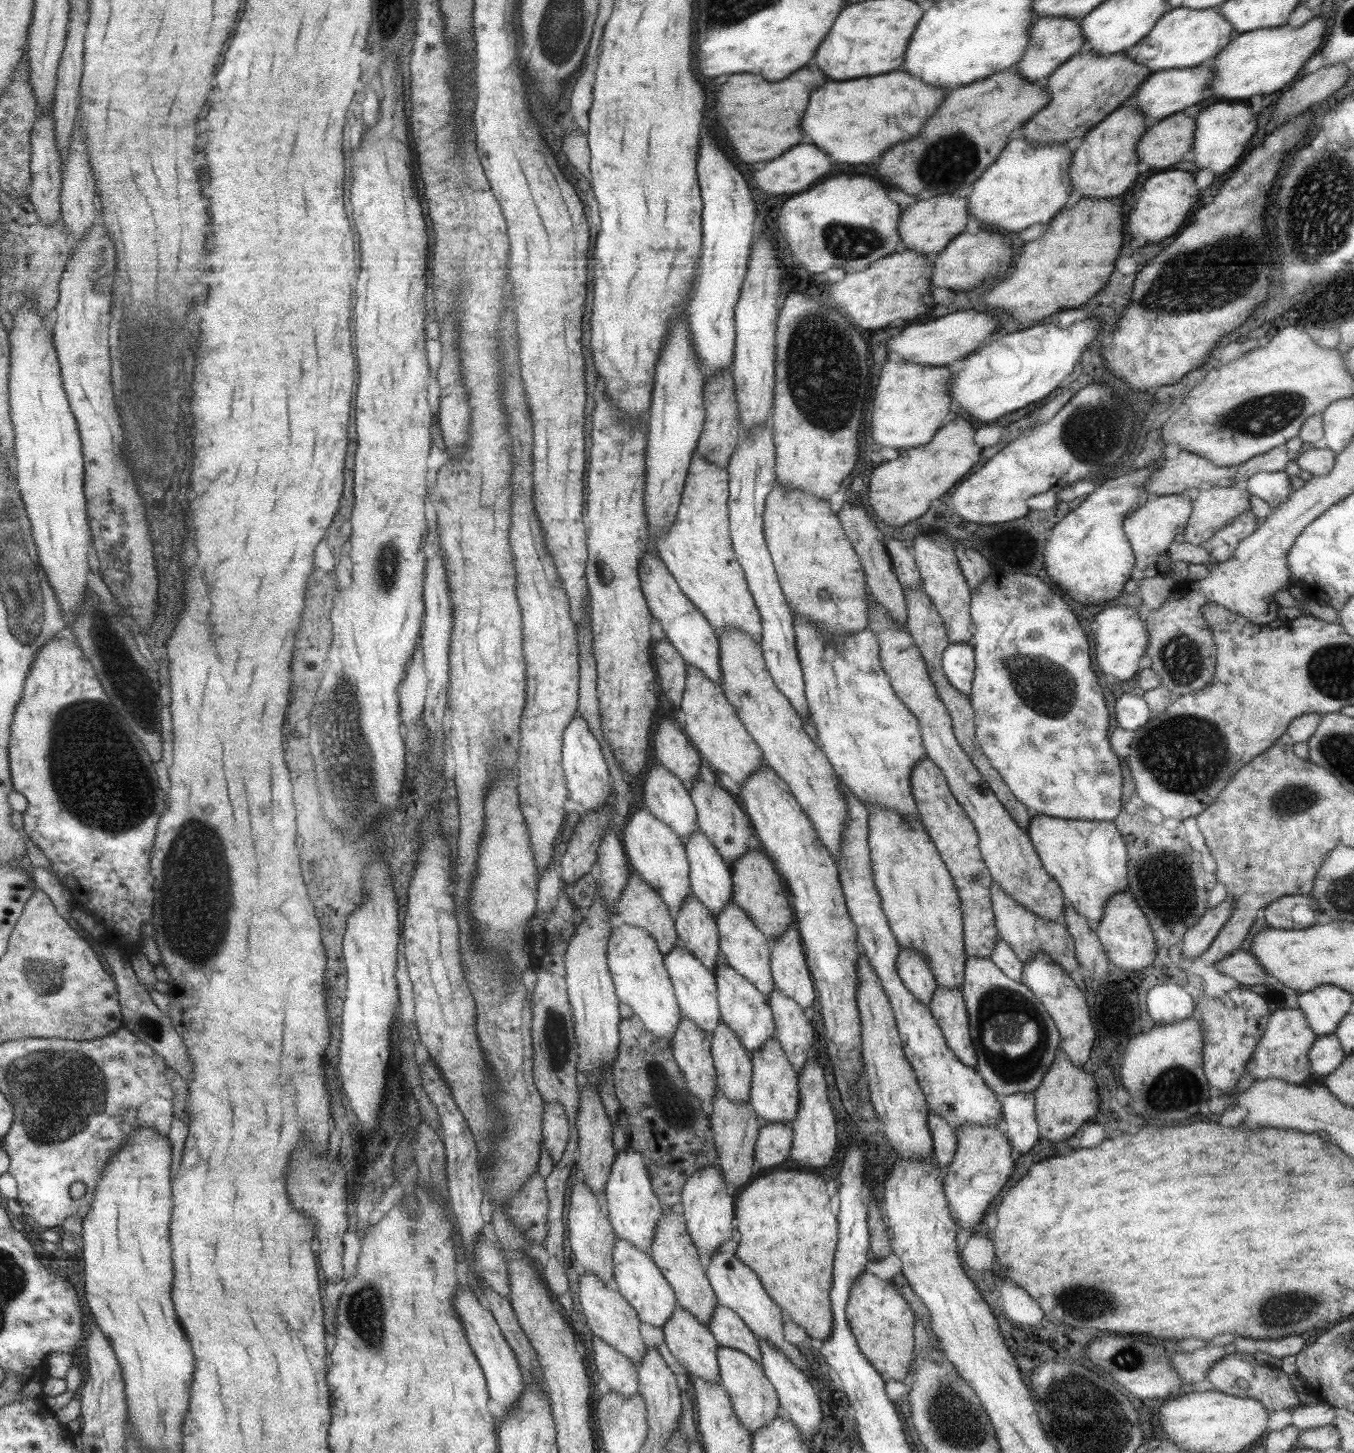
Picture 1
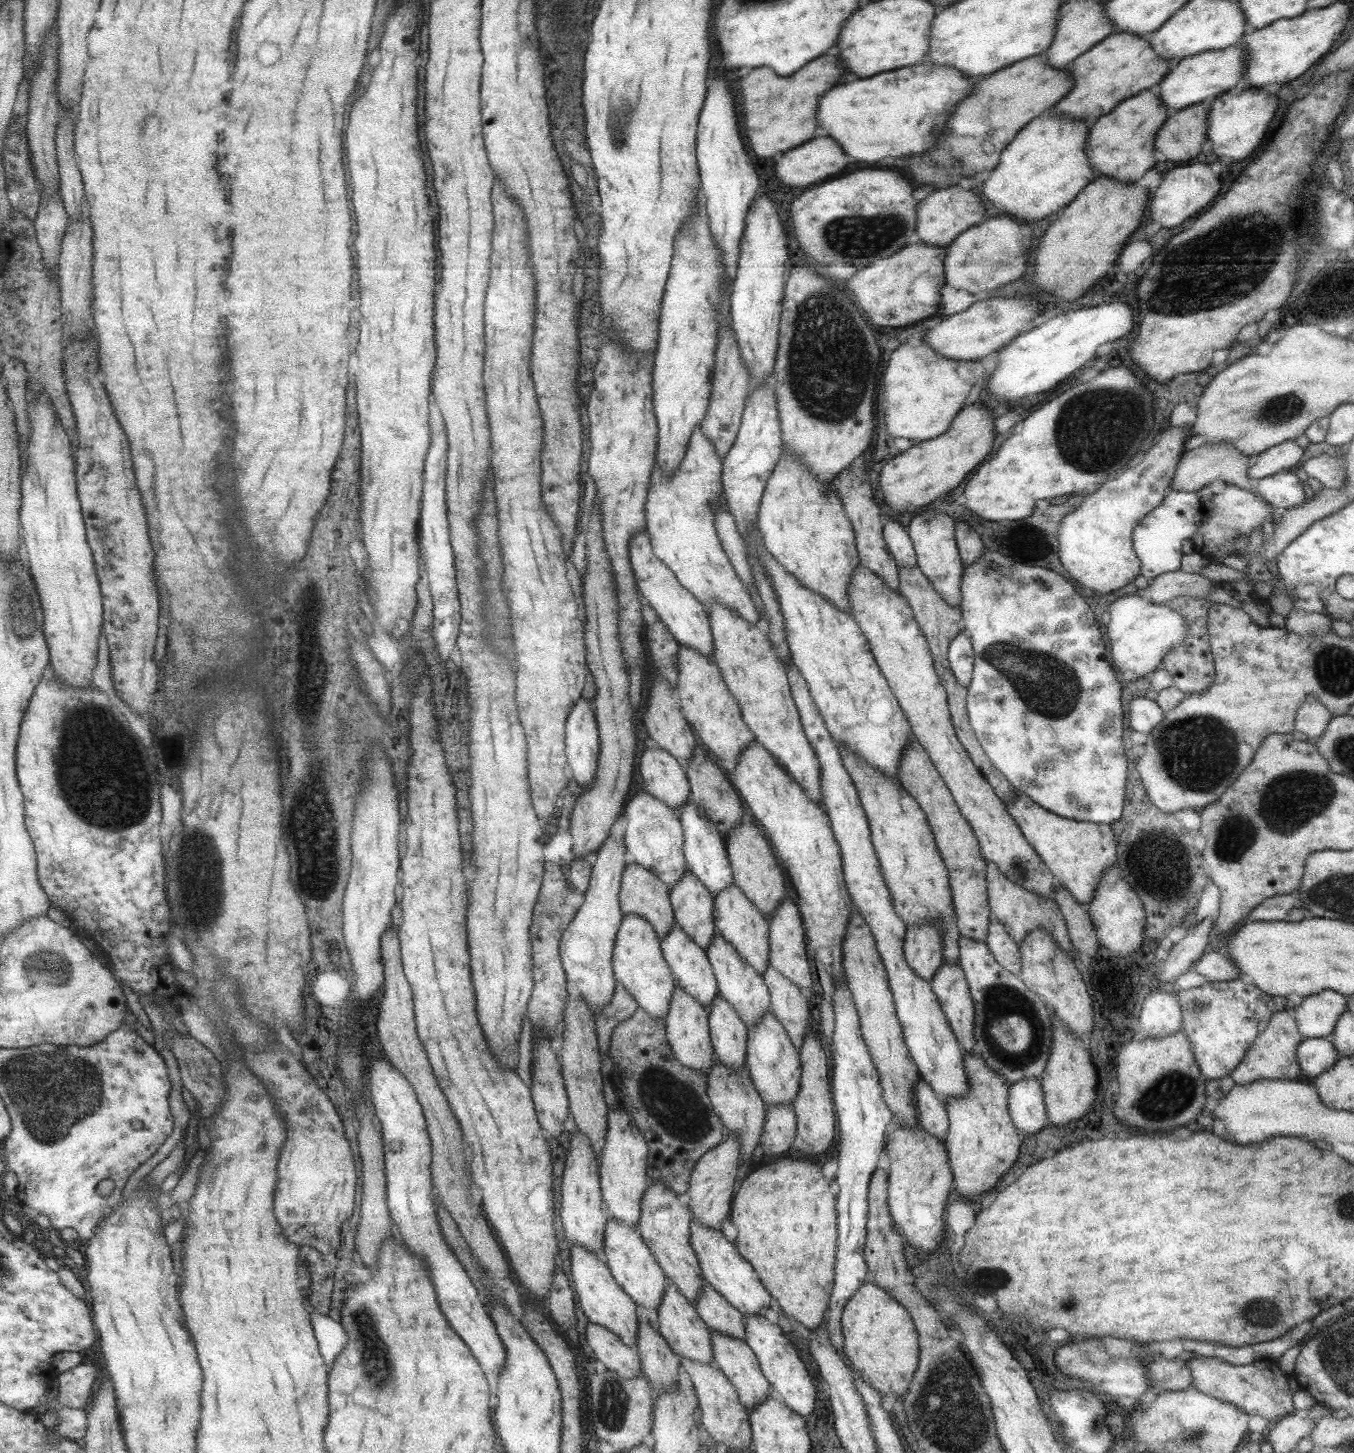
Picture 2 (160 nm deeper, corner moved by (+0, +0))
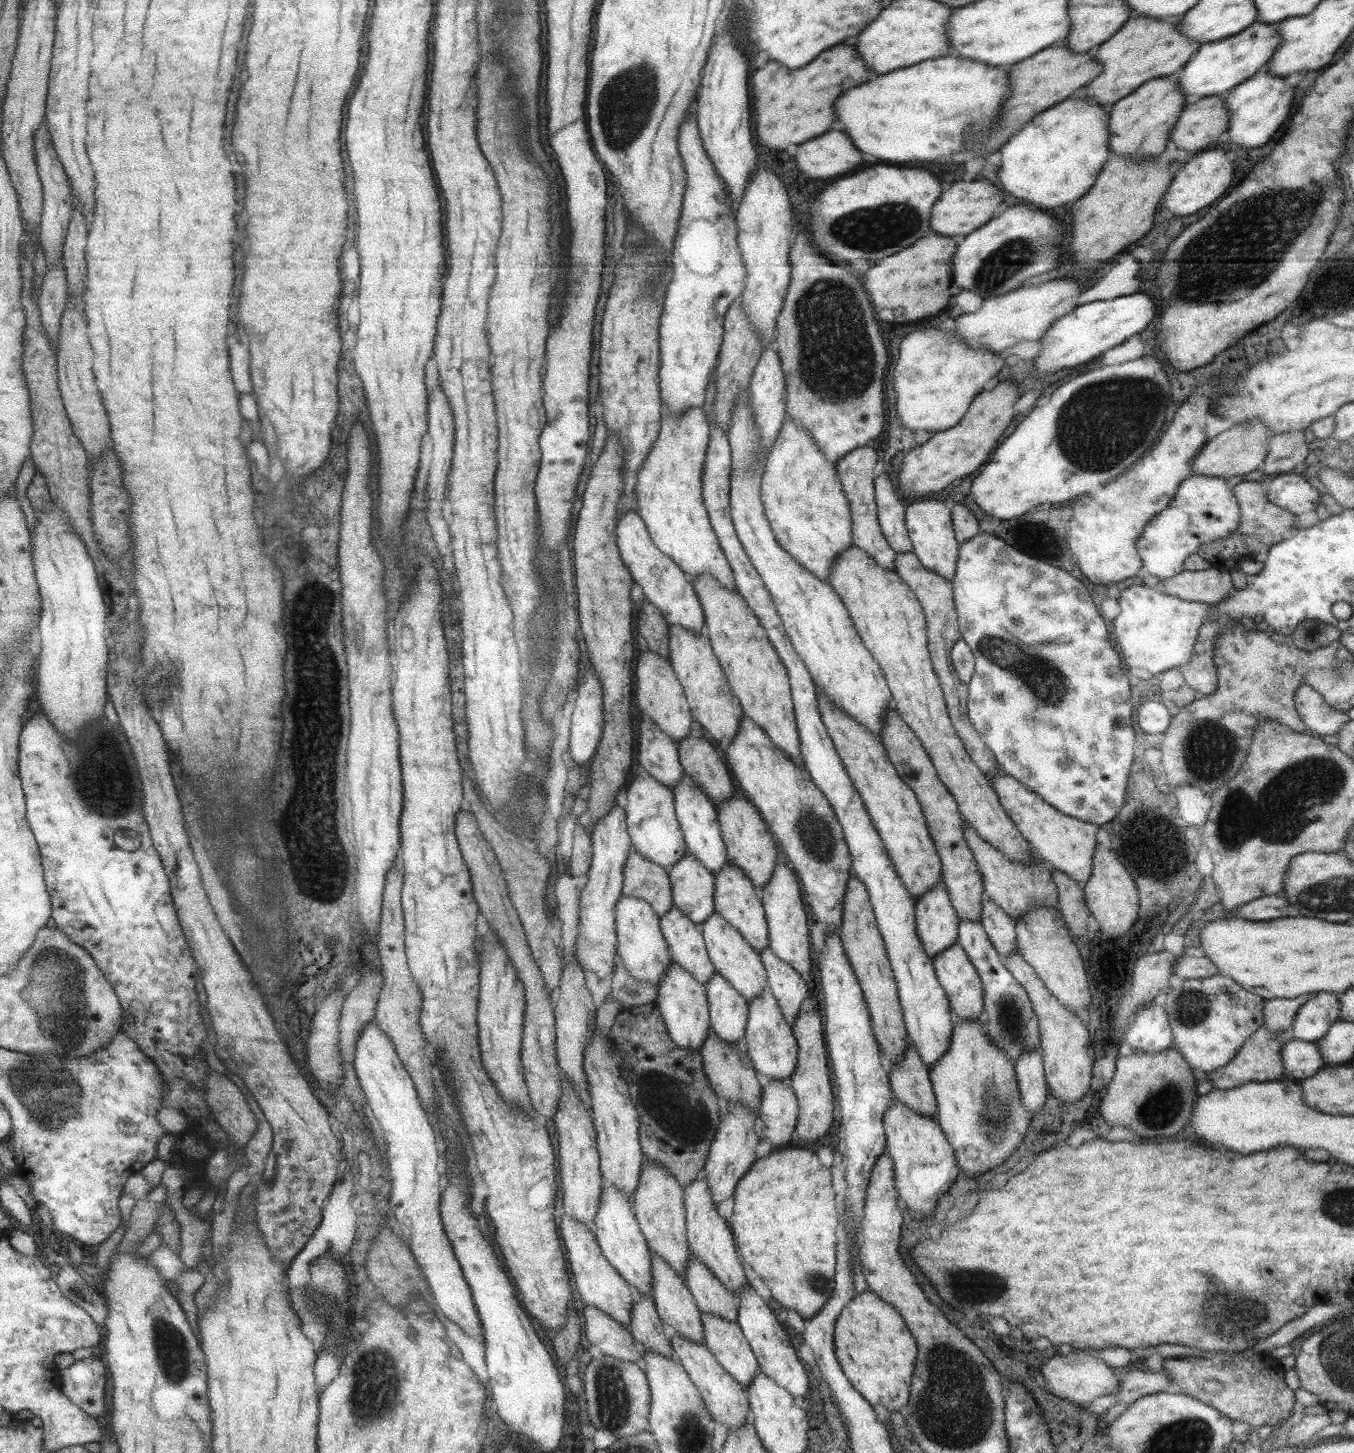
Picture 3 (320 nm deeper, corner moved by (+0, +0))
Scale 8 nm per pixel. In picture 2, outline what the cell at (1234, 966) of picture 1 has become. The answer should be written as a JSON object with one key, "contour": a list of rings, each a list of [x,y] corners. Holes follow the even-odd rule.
{"contour":[[[1214,951],[1209,953],[1203,953],[1195,962],[1194,968],[1189,968],[1189,970],[1194,970],[1199,976],[1203,976],[1205,980],[1209,981],[1224,981],[1231,979],[1243,978],[1243,974],[1238,971],[1238,968],[1230,961],[1228,956],[1219,955]]]}

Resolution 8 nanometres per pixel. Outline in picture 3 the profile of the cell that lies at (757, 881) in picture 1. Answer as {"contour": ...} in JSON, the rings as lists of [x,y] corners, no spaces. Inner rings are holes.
{"contour":[[[733,796],[733,798],[717,804],[716,812],[720,835],[724,841],[728,860],[738,866],[745,873],[745,876],[749,877],[759,892],[771,876],[774,864],[779,858],[779,851],[776,849],[773,836],[768,831],[768,827],[761,819],[755,806],[747,802],[746,798]]]}

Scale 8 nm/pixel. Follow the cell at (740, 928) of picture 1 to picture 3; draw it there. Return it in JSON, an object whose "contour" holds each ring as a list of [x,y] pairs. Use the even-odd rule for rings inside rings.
{"contour":[[[729,860],[714,873],[713,902],[714,913],[736,928],[758,953],[768,946],[768,927],[757,888],[753,886],[749,877]]]}

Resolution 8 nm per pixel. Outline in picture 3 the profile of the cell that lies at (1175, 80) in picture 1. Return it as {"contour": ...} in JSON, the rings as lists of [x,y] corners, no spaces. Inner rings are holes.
{"contour":[[[1255,20],[1236,35],[1201,43],[1182,68],[1182,72],[1177,75],[1179,86],[1190,100],[1213,95],[1225,99],[1233,87],[1247,80],[1270,61],[1280,42],[1281,35],[1276,23],[1269,24]]]}

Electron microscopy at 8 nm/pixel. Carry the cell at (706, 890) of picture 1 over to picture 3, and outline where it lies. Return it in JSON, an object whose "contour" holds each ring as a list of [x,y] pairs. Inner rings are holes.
{"contour":[[[685,772],[683,778],[670,788],[670,792],[674,797],[674,814],[684,836],[686,851],[695,856],[709,872],[716,873],[728,860],[716,818],[716,808]]]}

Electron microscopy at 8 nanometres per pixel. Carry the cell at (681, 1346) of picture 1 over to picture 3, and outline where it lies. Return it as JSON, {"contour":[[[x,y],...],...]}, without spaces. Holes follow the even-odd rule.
{"contour":[[[651,1252],[651,1294],[653,1299],[656,1313],[665,1323],[675,1330],[675,1335],[679,1335],[689,1339],[690,1341],[697,1341],[698,1343],[704,1342],[703,1326],[701,1325],[700,1310],[695,1304],[694,1298],[685,1287],[684,1279],[677,1276],[674,1272],[657,1256],[656,1252]]]}

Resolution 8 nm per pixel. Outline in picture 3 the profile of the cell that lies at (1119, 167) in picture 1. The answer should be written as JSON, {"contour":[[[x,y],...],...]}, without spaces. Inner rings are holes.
{"contour":[[[1177,75],[1146,80],[1141,86],[1121,97],[1108,111],[1108,145],[1111,153],[1127,160],[1157,158],[1170,140],[1172,126],[1190,99],[1179,86]]]}

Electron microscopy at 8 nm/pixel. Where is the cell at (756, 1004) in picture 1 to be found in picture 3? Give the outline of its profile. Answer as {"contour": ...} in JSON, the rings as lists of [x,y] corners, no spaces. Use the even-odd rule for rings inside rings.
{"contour":[[[713,913],[701,925],[702,937],[714,969],[749,1002],[761,989],[767,987],[766,972],[759,953],[719,914]]]}

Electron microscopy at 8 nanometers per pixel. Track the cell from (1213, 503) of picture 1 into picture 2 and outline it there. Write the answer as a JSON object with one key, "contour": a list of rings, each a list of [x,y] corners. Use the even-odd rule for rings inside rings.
{"contour":[[[1226,485],[1221,493],[1212,496],[1212,510],[1200,522],[1195,536],[1192,536],[1192,548],[1195,553],[1208,557],[1211,562],[1219,562],[1219,558],[1234,554],[1234,540],[1238,536],[1248,537],[1252,530],[1258,530],[1268,514],[1271,514],[1270,504],[1255,492]]]}

